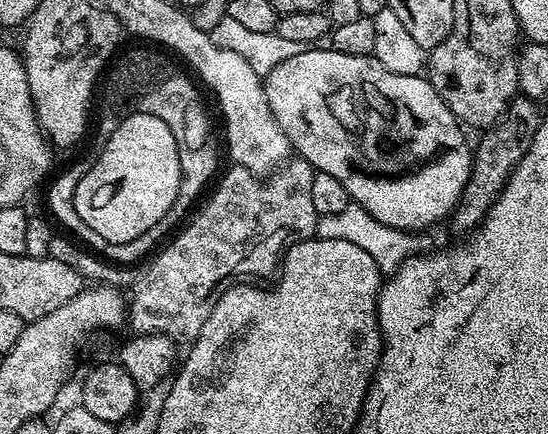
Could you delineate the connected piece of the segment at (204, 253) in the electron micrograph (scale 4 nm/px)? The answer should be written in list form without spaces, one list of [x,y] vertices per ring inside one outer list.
[[[300,158],[290,159],[276,172],[264,178],[254,176],[253,172],[246,168],[229,166],[225,177],[221,176],[212,185],[213,193],[210,194],[209,201],[202,206],[201,212],[194,211],[188,223],[168,241],[170,244],[146,266],[145,272],[143,268],[138,275],[135,287],[132,289],[133,300],[131,296],[127,304],[128,327],[133,327],[134,333],[143,336],[163,334],[178,342],[196,340],[203,330],[203,322],[207,322],[215,306],[217,301],[215,293],[222,285],[234,278],[261,276],[265,272],[265,264],[269,268],[276,269],[292,244],[316,237],[319,217],[315,206],[311,203],[311,182],[314,171],[307,161]]]

